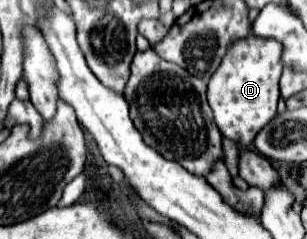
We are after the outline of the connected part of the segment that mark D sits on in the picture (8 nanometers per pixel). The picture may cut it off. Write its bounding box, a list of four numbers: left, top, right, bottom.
[208,34,282,146]

